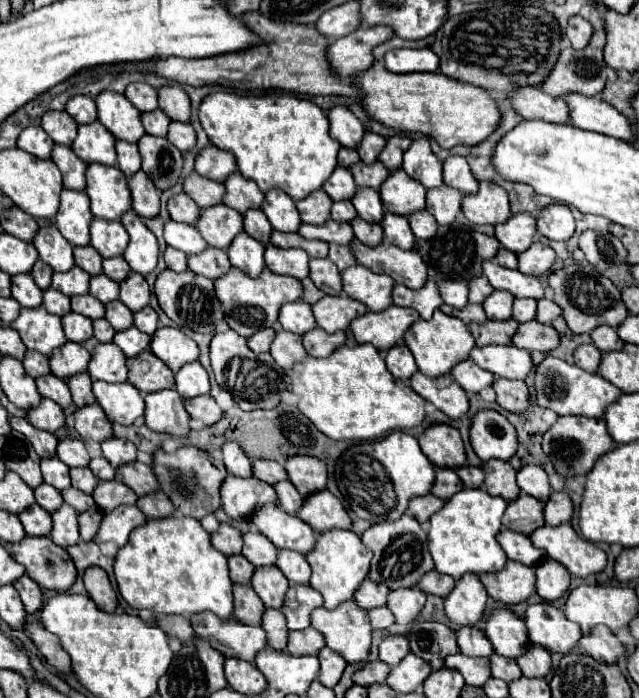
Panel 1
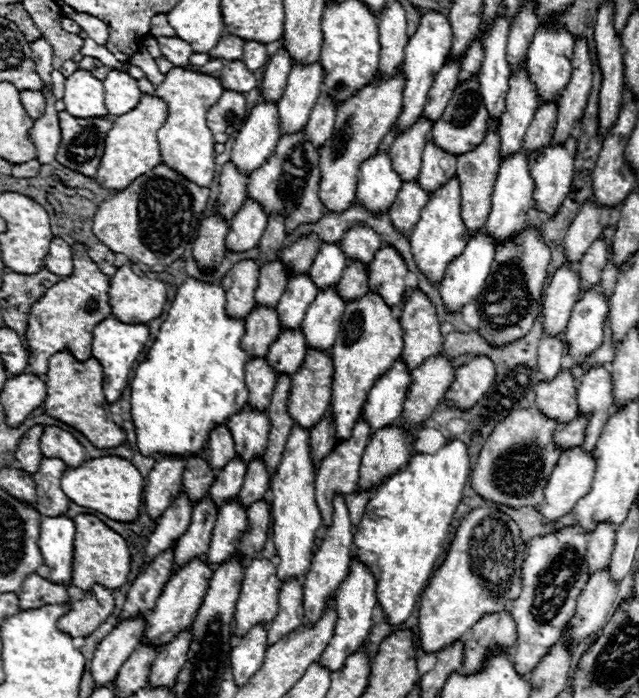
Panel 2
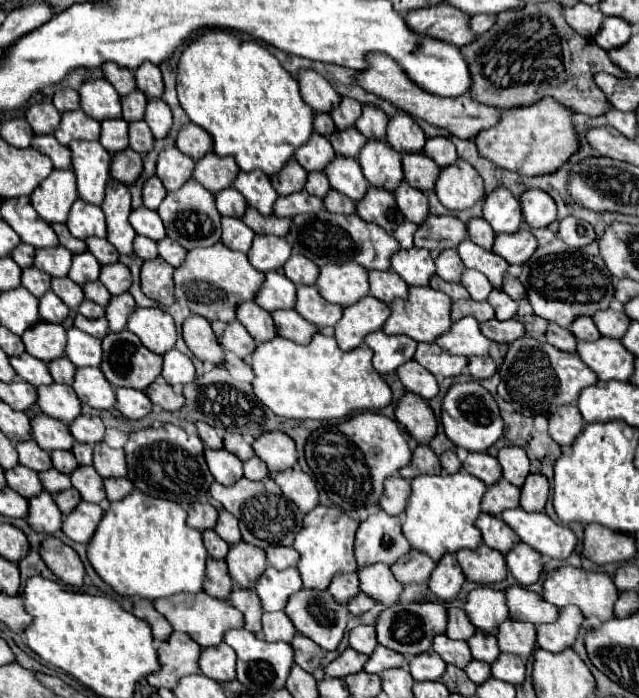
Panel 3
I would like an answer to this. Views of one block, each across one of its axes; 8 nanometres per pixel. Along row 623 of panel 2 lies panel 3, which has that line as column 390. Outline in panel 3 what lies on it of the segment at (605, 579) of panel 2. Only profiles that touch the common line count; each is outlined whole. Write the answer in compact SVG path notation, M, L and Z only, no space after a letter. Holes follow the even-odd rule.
M386 564L366 566L358 570L358 578L360 590L384 606L396 604L400 594L404 592L404 586L394 578L392 570Z

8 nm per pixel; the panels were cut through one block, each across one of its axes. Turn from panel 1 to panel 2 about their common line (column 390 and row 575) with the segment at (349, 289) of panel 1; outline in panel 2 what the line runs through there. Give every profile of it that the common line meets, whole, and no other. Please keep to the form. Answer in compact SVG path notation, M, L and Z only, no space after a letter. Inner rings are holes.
M294 424L282 460L276 468L276 474L270 480L274 544L276 544L276 554L280 556L278 576L282 580L290 576L306 576L312 562L314 542L316 542L314 532L322 526L322 514L314 500L314 476L316 476L316 466L310 458L310 430Z

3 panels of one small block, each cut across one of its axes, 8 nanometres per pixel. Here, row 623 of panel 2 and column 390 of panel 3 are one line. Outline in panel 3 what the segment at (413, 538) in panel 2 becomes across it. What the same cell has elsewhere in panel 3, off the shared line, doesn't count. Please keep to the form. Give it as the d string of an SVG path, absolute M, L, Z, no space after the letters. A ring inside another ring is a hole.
M316 334L308 346L300 346L288 338L276 336L270 342L264 342L254 352L254 394L278 416L294 420L342 420L358 410L380 410L392 402L392 390L382 380L382 376L372 366L372 350L368 346L358 346L350 352L338 348L332 336Z

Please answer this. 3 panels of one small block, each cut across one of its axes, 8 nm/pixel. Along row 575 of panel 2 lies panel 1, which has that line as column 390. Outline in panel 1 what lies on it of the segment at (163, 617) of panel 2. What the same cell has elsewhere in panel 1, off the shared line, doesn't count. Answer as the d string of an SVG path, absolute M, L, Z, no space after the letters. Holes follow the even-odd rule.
M404 170L390 172L380 188L380 198L388 212L400 216L410 216L426 208L426 188L414 182Z

